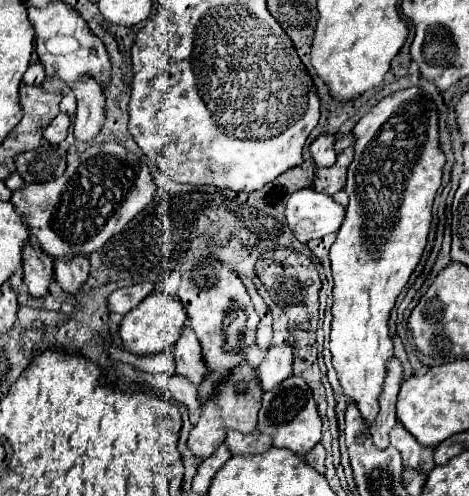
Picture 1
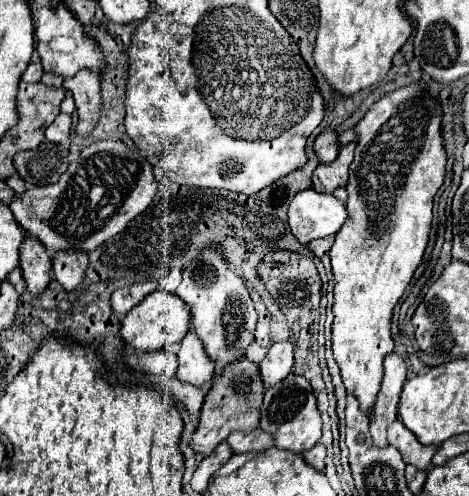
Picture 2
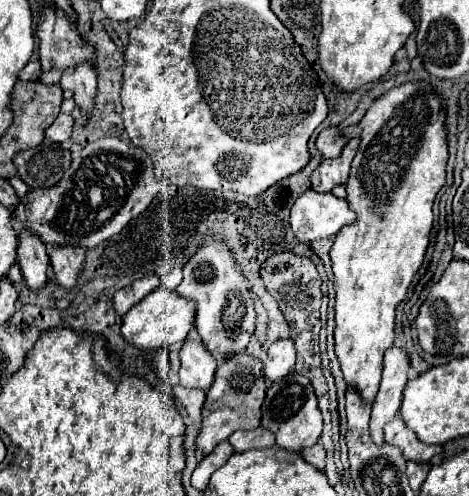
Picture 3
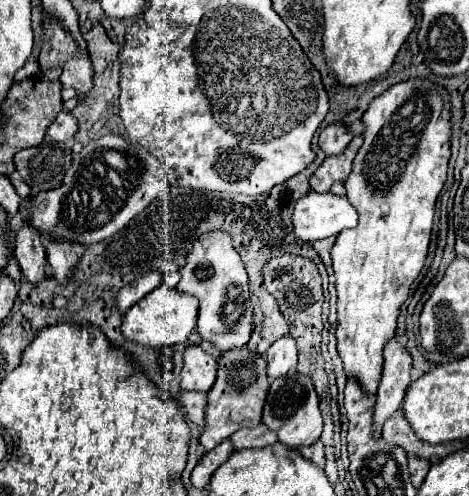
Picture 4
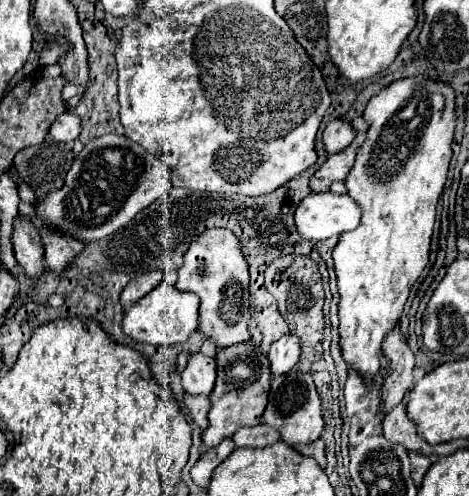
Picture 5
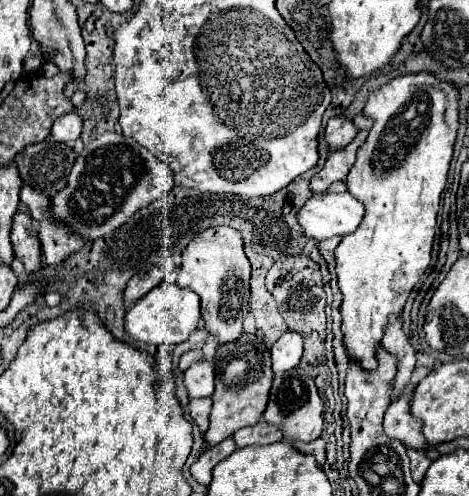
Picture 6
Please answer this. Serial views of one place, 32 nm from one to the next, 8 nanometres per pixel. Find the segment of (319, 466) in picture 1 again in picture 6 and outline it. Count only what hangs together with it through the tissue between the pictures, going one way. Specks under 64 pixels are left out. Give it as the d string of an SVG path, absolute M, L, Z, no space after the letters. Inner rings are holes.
M318 438L314 442L294 442L292 446L296 450L300 450L302 454L312 454L320 466L326 464L326 450L324 450L326 448L326 442L322 438Z

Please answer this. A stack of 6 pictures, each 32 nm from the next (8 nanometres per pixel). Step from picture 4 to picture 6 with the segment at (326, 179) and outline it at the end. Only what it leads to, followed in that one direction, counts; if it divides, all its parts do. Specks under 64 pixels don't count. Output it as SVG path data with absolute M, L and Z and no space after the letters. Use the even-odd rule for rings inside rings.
M360 130L358 136L348 146L330 152L330 156L328 156L326 164L322 166L322 170L318 174L314 174L312 180L310 180L310 190L314 194L326 192L328 186L336 180L346 180L352 164L356 162L356 150L364 144L366 136L368 136L368 130Z

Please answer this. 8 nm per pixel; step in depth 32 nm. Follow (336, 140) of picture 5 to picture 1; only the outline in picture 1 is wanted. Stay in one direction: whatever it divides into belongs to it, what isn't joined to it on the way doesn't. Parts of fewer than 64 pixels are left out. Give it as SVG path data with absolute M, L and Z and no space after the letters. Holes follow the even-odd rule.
M318 136L310 144L310 154L316 164L316 168L328 168L336 162L336 152L334 152L334 136Z

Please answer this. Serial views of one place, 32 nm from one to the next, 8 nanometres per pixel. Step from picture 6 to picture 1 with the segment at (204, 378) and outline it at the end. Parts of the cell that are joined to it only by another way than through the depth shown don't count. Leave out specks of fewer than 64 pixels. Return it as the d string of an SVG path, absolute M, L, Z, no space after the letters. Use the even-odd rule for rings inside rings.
M184 326L184 332L180 334L174 346L174 358L176 358L176 374L186 376L194 384L200 384L200 380L206 374L206 366L202 360L200 342L188 326Z

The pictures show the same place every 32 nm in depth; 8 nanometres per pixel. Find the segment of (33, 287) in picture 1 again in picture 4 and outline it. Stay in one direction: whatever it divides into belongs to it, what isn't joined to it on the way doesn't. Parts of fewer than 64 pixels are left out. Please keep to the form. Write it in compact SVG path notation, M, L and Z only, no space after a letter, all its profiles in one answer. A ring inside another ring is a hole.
M24 224L16 232L16 248L14 248L16 260L20 264L20 270L24 278L30 284L40 284L46 278L46 248L42 242L42 236L28 224Z

